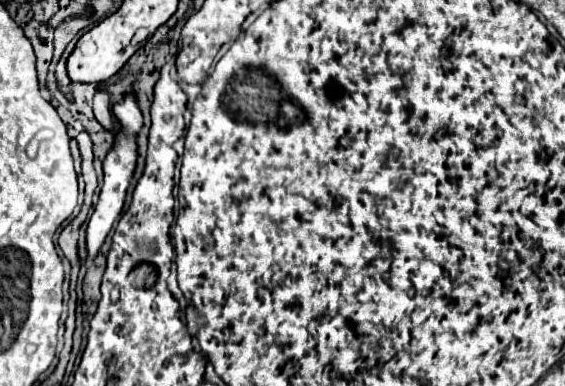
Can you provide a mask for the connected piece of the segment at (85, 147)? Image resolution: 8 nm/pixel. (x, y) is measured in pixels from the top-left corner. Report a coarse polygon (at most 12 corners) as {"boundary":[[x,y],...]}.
{"boundary":[[83,131],[77,135],[79,151],[83,155],[83,181],[85,157],[93,157],[93,141]]}

